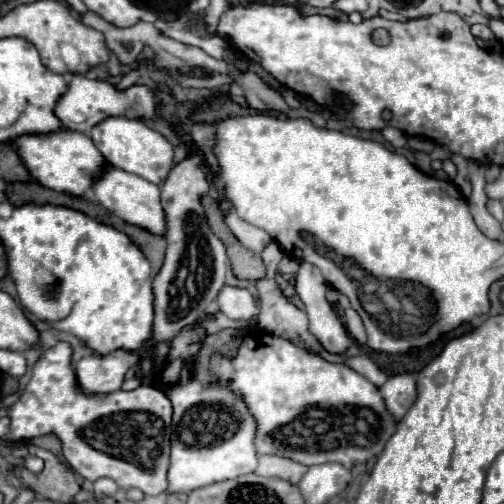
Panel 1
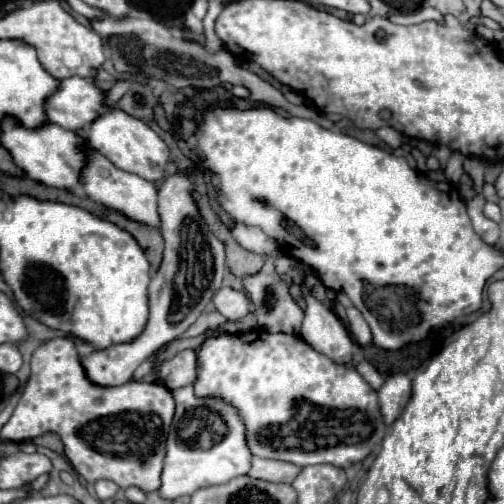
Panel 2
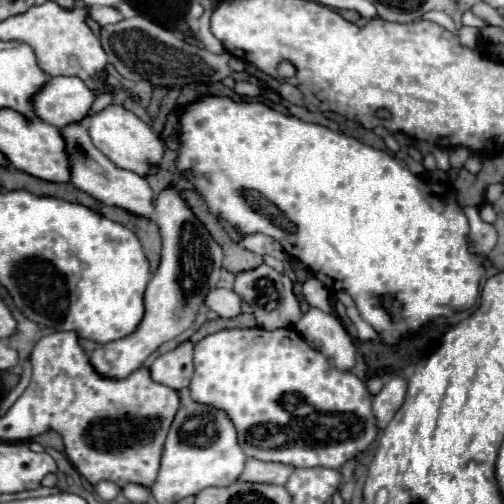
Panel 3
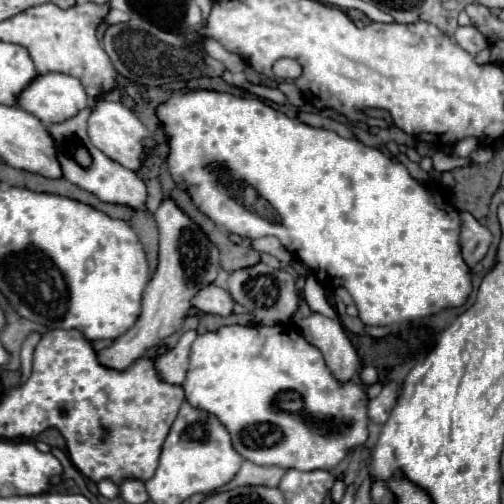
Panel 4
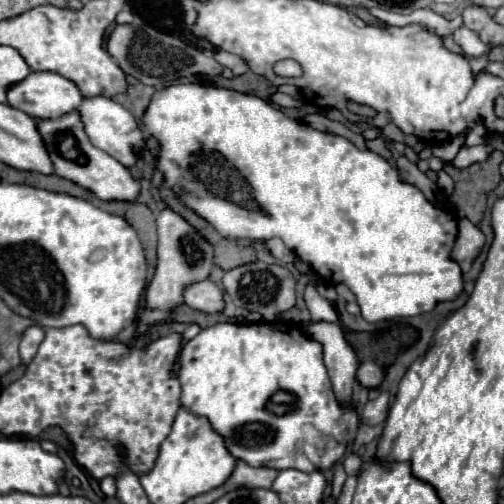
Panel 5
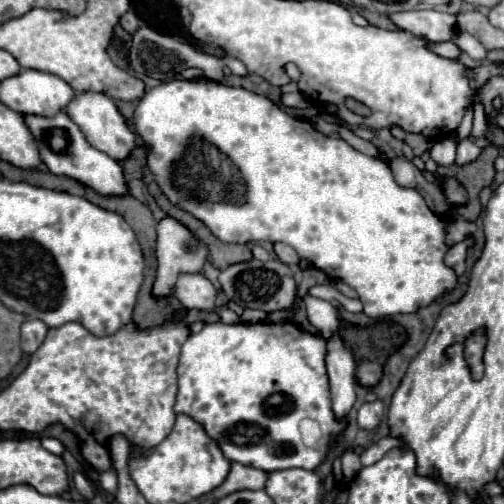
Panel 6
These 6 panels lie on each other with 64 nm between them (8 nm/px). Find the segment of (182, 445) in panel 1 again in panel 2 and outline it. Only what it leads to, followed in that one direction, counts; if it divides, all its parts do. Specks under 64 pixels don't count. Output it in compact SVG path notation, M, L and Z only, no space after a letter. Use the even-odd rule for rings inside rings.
M192 386L176 388L172 394L176 400L176 414L166 442L162 484L158 488L160 498L172 502L180 496L194 494L200 488L226 484L236 476L244 476L250 470L252 454L246 444L244 422L236 408L220 398L198 398Z

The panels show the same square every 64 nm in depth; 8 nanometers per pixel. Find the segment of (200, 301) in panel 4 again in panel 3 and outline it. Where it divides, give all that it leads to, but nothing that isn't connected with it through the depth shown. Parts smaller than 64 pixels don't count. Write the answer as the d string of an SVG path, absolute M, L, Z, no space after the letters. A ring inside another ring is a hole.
M212 288L208 292L208 296L204 298L204 304L222 318L234 318L242 312L240 310L242 308L240 296L232 290L226 290L226 288Z

